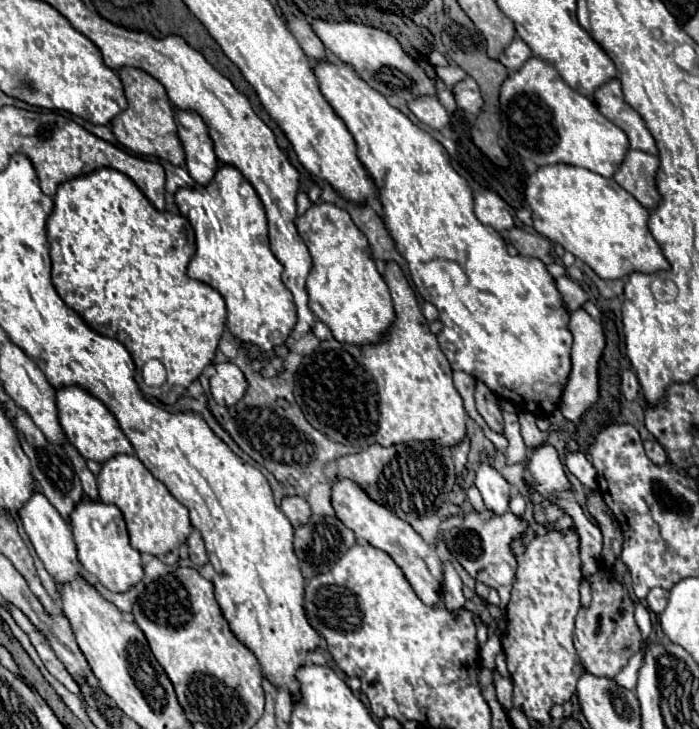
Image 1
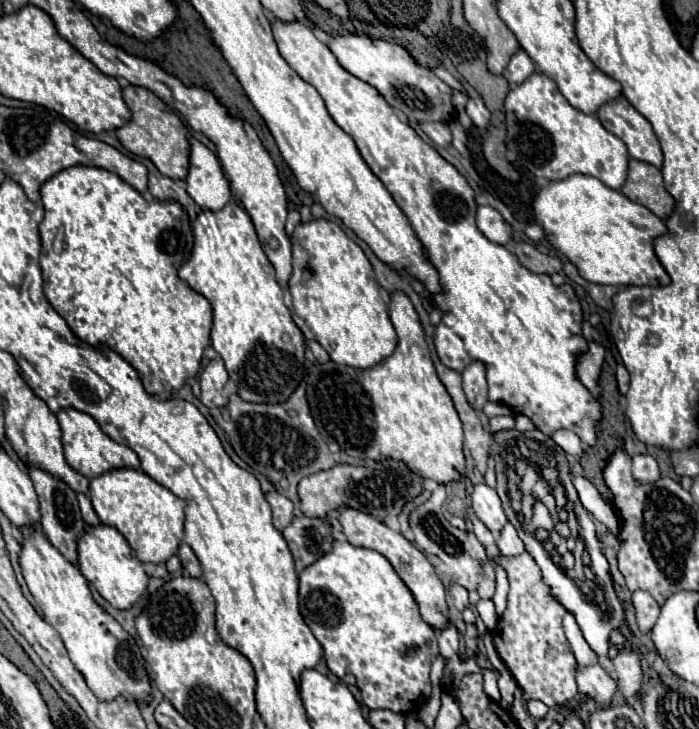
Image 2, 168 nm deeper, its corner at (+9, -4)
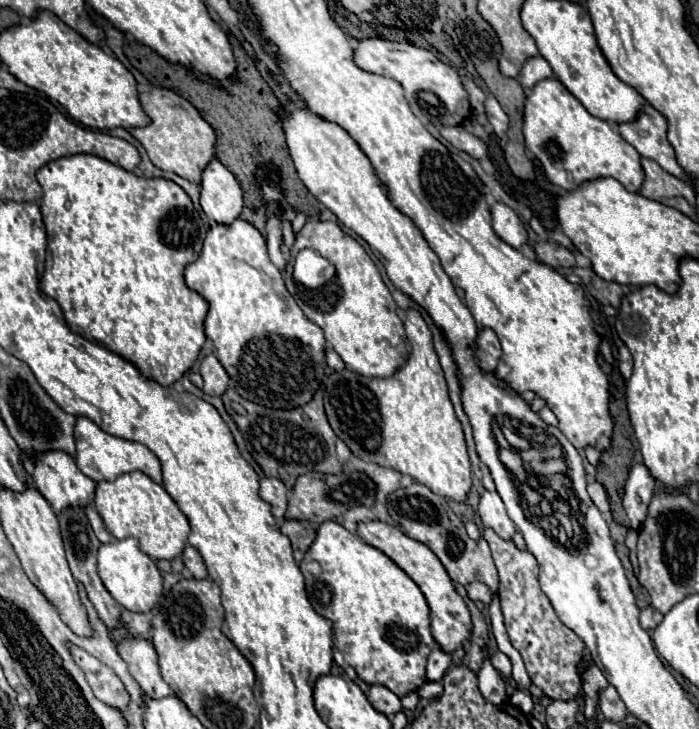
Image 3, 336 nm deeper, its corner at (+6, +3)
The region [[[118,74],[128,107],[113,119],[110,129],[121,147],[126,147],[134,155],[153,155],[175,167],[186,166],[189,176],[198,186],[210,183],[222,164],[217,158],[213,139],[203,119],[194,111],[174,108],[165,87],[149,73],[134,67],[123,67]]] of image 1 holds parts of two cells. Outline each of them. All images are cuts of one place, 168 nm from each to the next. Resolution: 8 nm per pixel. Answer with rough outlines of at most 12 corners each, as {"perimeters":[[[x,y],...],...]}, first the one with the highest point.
{"perimeters":[[[149,73],[118,74],[128,107],[110,129],[134,155],[186,166],[174,105]],[[174,108],[186,169],[198,186],[222,167],[203,119]]]}

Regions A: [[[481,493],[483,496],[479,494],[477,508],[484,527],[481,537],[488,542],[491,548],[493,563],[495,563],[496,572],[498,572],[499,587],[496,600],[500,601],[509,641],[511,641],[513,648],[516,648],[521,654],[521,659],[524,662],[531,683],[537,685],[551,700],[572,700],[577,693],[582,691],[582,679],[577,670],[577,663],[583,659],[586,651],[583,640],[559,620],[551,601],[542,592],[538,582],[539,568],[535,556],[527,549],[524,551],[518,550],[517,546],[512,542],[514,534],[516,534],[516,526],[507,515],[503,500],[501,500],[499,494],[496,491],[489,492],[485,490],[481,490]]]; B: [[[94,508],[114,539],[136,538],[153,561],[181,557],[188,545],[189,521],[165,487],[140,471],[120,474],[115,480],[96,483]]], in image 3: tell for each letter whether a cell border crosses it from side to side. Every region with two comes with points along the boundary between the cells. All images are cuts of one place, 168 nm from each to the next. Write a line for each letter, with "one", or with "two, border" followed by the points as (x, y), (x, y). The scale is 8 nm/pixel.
A: two, border (484, 527), (490, 527), (501, 537), (511, 541)
B: one

